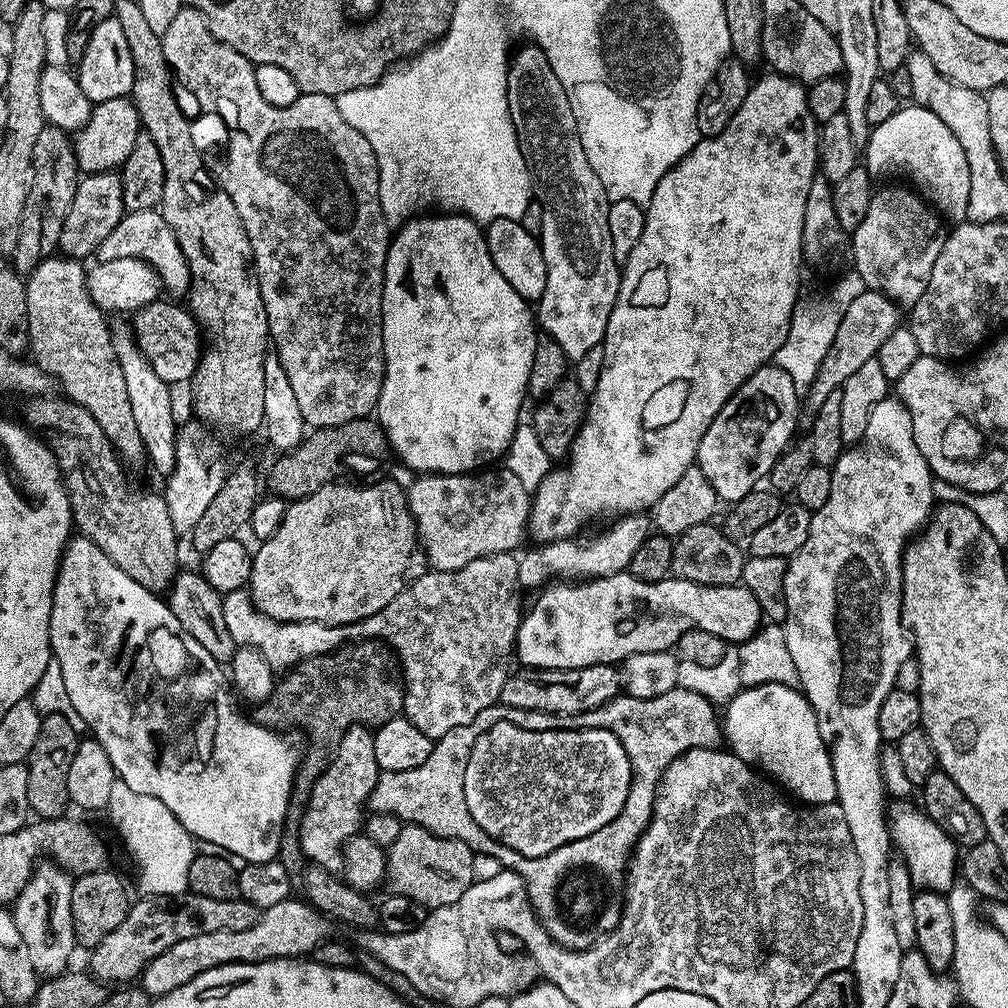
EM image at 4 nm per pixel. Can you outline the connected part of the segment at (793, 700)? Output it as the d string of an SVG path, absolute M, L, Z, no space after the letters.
M784 684L748 686L732 697L727 708L726 728L728 740L732 743L730 745L732 752L753 765L761 764L769 777L775 778L785 789L788 787L794 795L801 796L809 805L830 803L837 799L831 754L822 740L822 735L818 732L815 710L801 691Z

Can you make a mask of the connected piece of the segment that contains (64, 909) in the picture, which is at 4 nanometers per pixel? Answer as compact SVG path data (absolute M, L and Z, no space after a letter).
M52 862L48 864L41 870L39 867L38 872L29 877L28 883L14 901L14 919L18 930L25 934L30 933L30 964L42 978L54 977L64 972L69 967L70 956L78 942L73 930L73 877L59 865Z

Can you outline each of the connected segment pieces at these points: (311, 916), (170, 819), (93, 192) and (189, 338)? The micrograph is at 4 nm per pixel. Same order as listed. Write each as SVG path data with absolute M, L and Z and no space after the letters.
M289 898L278 902L278 906L263 909L254 926L246 930L198 934L198 938L186 938L186 942L170 946L151 961L153 988L151 991L153 993L156 991L156 994L173 992L179 984L185 984L199 972L223 964L255 964L258 960L304 958L315 953L316 949L329 939L327 924L329 921L325 913L317 912L311 904L303 899L300 900Z
M117 778L110 788L110 802L106 809L113 826L118 830L124 846L136 870L136 886L143 897L183 895L188 889L190 864L196 855L195 839L178 822L173 812L164 802L146 794L138 792L126 785L124 780Z
M117 171L89 173L77 181L74 201L67 210L66 220L62 224L57 249L61 255L72 259L84 260L95 255L106 235L126 214L124 191Z
M158 298L154 303L139 309L134 316L136 321L131 321L130 324L136 345L148 359L154 374L169 382L188 382L200 361L202 328L197 317L187 307L184 308L179 308L176 304L167 304L164 298Z

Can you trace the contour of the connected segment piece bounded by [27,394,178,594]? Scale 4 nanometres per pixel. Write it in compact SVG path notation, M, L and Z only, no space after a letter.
M60 394L37 396L27 402L29 403L27 423L33 429L41 428L36 430L42 433L44 443L51 448L60 466L60 475L64 478L64 485L68 488L68 497L72 503L72 519L75 527L83 535L89 536L103 550L106 558L110 558L110 562L114 562L123 572L130 574L134 582L157 594L163 593L176 579L178 573L176 567L178 533L174 530L174 522L170 518L168 503L164 501L163 495L135 492L128 485L128 480L124 477L125 465L111 440L102 430L102 426L94 418L94 414L90 414L90 410Z

